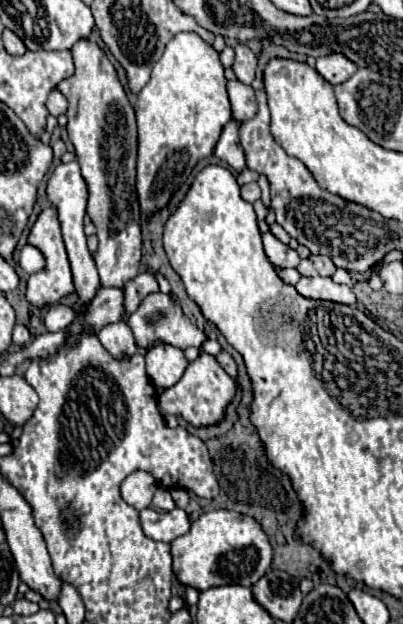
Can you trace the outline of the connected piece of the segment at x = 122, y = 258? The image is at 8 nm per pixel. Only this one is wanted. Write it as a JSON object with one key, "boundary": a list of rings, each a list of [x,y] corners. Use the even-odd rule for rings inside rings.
{"boundary":[[[83,39],[73,49],[75,61],[75,75],[59,83],[59,91],[67,97],[67,133],[75,145],[75,155],[81,165],[81,173],[89,187],[89,201],[87,201],[87,215],[91,217],[93,225],[97,227],[99,247],[93,255],[95,265],[101,275],[101,287],[123,287],[129,279],[139,273],[141,261],[141,213],[135,193],[135,163],[137,163],[137,125],[135,125],[135,111],[127,101],[125,89],[121,87],[115,67],[107,59],[101,47]]]}

